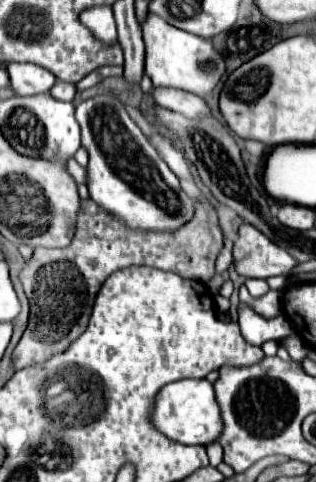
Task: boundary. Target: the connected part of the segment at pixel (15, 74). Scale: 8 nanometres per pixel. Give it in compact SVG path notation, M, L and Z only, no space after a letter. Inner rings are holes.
M10 63L8 65L10 87L14 95L38 95L52 89L56 77L32 63Z

